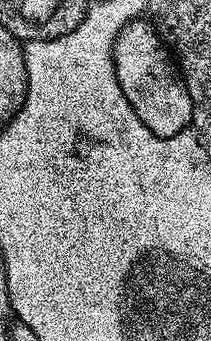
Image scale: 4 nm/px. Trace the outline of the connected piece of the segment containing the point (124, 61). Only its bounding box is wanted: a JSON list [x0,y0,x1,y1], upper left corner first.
[114,21,193,138]

